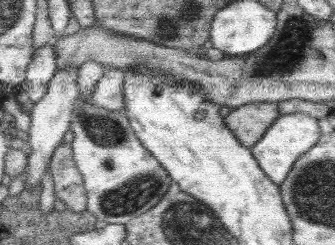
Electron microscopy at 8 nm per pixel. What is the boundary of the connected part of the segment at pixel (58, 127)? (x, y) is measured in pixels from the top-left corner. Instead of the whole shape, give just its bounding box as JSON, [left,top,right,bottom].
[25,66,79,186]

